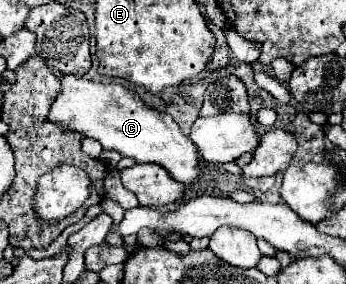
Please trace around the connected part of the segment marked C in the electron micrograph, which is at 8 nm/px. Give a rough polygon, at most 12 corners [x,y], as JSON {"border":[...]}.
{"border":[[63,76],[49,122],[187,186],[197,146],[135,90]]}

